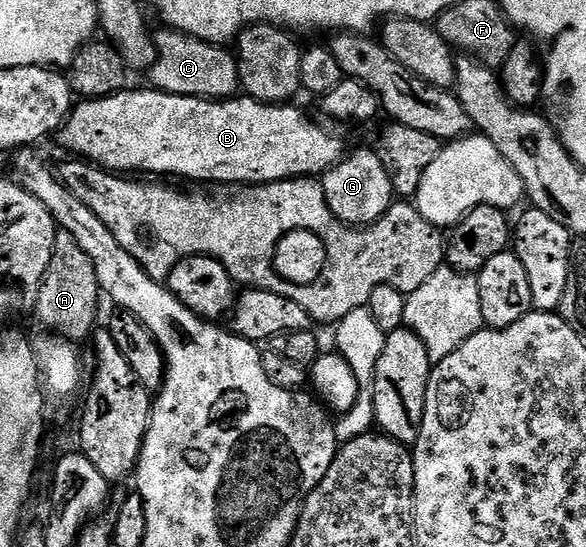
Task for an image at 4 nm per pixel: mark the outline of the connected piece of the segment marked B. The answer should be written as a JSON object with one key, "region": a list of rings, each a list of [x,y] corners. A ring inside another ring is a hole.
{"region":[[[126,89],[117,92],[115,95],[108,95],[106,99],[86,99],[84,101],[78,102],[74,106],[73,110],[69,112],[68,119],[65,120],[61,125],[61,130],[59,132],[59,138],[61,138],[61,143],[69,151],[74,151],[74,156],[80,157],[82,160],[88,161],[106,171],[112,171],[114,173],[137,173],[133,171],[150,171],[150,176],[153,177],[165,177],[161,175],[182,175],[185,179],[198,179],[201,183],[233,183],[229,185],[256,185],[258,183],[274,183],[280,179],[300,179],[302,177],[317,177],[322,173],[329,170],[330,167],[335,166],[338,161],[343,158],[343,152],[346,150],[345,143],[332,131],[329,127],[324,127],[321,123],[312,123],[299,108],[293,107],[297,105],[282,105],[279,103],[261,103],[258,99],[251,99],[248,97],[230,97],[228,99],[223,99],[220,101],[214,101],[211,99],[197,99],[195,97],[187,97],[186,95],[168,95],[166,91],[159,91],[156,89],[148,89],[149,91],[132,91],[132,89]]]}

